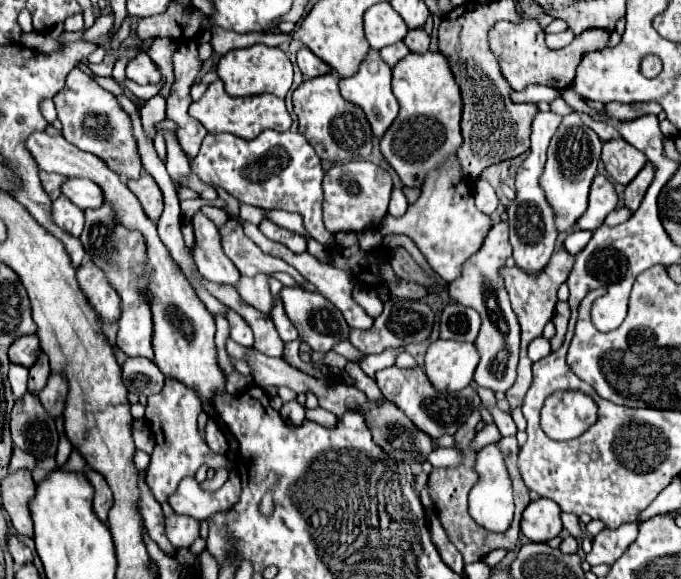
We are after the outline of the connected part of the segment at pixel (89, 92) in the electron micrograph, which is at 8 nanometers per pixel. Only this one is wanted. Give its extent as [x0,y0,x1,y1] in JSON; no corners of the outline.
[54,67,142,178]

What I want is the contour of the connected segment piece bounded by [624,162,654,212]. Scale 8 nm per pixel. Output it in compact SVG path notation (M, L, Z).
M646 162L646 166L638 172L638 176L624 190L624 204L632 212L638 210L638 206L640 206L644 194L646 194L646 188L652 184L652 180L654 180L654 164Z

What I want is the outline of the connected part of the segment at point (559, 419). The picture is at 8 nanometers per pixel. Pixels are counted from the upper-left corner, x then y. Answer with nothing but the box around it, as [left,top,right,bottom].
[542,392,597,440]

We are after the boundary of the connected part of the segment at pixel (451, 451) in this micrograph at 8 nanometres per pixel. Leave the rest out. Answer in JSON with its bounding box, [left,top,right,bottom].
[428,448,462,468]

